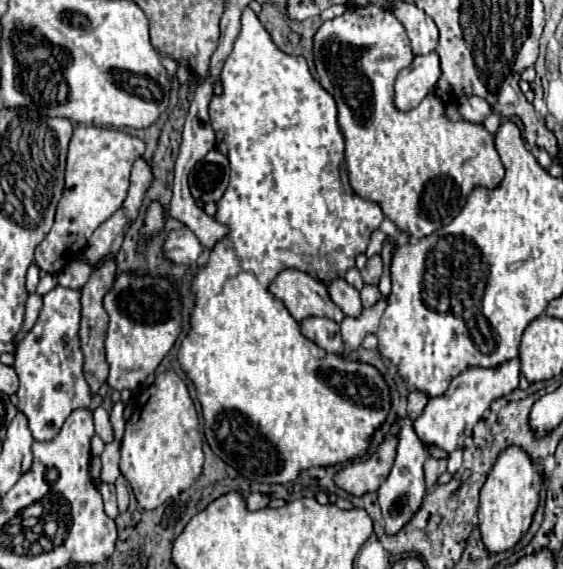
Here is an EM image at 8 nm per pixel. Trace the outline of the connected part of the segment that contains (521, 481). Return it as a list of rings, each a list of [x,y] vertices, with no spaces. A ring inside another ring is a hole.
[[[510,445],[498,455],[480,491],[480,507],[478,507],[480,521],[478,527],[488,551],[500,553],[514,547],[520,541],[520,537],[528,531],[532,517],[536,513],[540,501],[540,487],[542,487],[542,471],[522,447]]]

